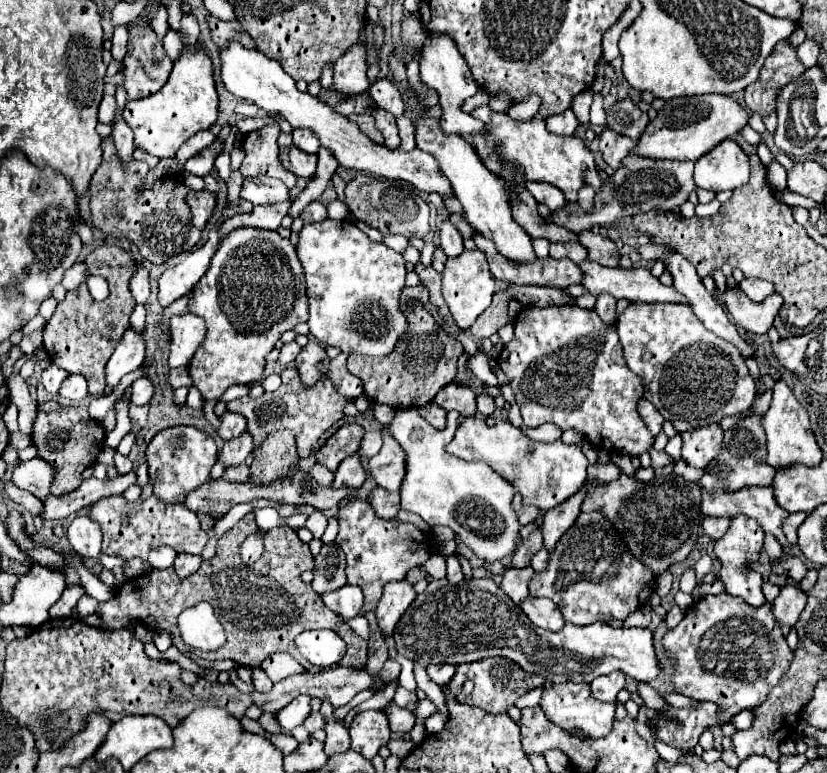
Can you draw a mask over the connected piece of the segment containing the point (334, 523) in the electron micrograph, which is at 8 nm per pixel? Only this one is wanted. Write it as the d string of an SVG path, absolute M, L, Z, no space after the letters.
M336 518L328 519L327 528L321 537L323 543L332 543L334 542L339 530L338 520Z

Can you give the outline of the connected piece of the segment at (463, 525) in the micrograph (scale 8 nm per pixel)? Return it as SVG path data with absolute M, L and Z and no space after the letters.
M415 407L411 409L399 409L395 419L389 423L389 429L393 437L401 443L401 447L407 453L407 475L401 485L401 509L417 513L425 523L433 525L447 525L453 529L455 539L465 543L479 559L487 563L501 561L503 557L509 557L515 553L515 547L519 543L519 519L513 509L513 487L501 475L497 475L489 465L485 463L469 463L463 461L451 453L445 451L445 447L451 443L453 433L457 429L457 419L460 414L456 410L448 412L447 427L443 431L433 429Z

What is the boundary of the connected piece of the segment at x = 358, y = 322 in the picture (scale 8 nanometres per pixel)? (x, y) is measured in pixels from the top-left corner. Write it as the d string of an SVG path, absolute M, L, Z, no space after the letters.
M325 219L321 223L303 225L297 245L299 261L305 269L305 285L309 299L309 331L321 345L339 347L343 353L361 353L381 357L393 351L395 343L407 329L407 319L399 311L399 293L405 287L405 259L383 243L371 241L355 223Z

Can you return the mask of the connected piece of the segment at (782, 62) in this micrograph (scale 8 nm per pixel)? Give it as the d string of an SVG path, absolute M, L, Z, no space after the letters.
M789 39L775 45L775 51L765 59L761 77L751 83L745 91L745 103L753 113L763 117L775 115L777 111L777 91L803 75L805 65L797 57L797 49L791 47Z

